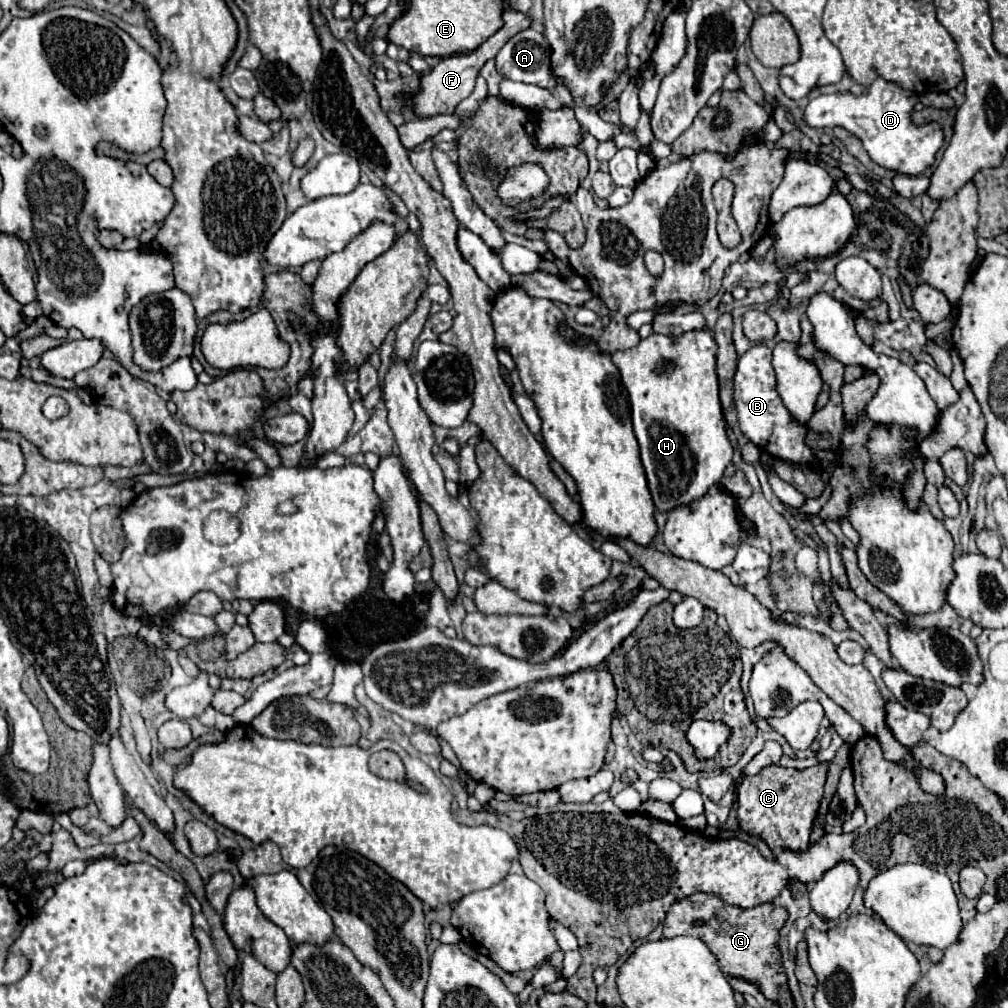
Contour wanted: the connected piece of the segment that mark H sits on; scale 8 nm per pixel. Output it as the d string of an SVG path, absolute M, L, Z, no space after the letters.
M687 331L683 335L653 333L647 339L641 339L639 345L611 355L613 363L621 371L623 385L629 391L633 431L641 447L641 461L657 511L669 513L675 507L701 499L711 485L719 483L725 467L731 463L733 447L727 437L719 403L716 353L717 343L709 331Z

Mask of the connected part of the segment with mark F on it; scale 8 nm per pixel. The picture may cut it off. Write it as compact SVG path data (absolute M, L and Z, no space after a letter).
M509 7L503 9L501 17L503 17L503 27L501 27L495 35L491 35L485 43L481 43L477 49L473 49L473 51L469 51L469 53L459 53L459 55L451 55L451 57L441 59L441 61L431 69L431 73L427 73L427 75L423 77L421 93L419 93L417 97L411 97L411 99L409 99L409 105L415 109L417 115L427 115L427 117L431 117L431 115L439 115L439 113L453 113L455 107L457 107L457 103L471 95L471 91L473 91L473 87L475 87L475 79L477 79L477 75L479 75L479 69L481 69L489 59L493 59L493 57L499 53L499 49L501 49L513 35L517 35L519 31L523 31L523 29L527 29L527 27L531 25L531 17L529 17L529 15L525 15L525 13L521 13L521 11L515 11L515 9L509 9Z

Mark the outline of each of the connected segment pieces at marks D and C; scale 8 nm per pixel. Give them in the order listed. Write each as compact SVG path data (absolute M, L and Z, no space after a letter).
M877 77L861 95L833 93L811 99L805 109L805 123L815 129L843 127L863 143L877 165L903 175L919 175L933 165L945 137L941 125L935 121L925 125L915 125L911 121L911 111L917 101L919 97L913 91Z
M827 763L797 771L785 767L765 767L753 777L743 777L737 785L737 819L743 831L761 837L773 851L791 849L805 851L809 847L809 835L813 819L823 797L823 785L827 775Z

